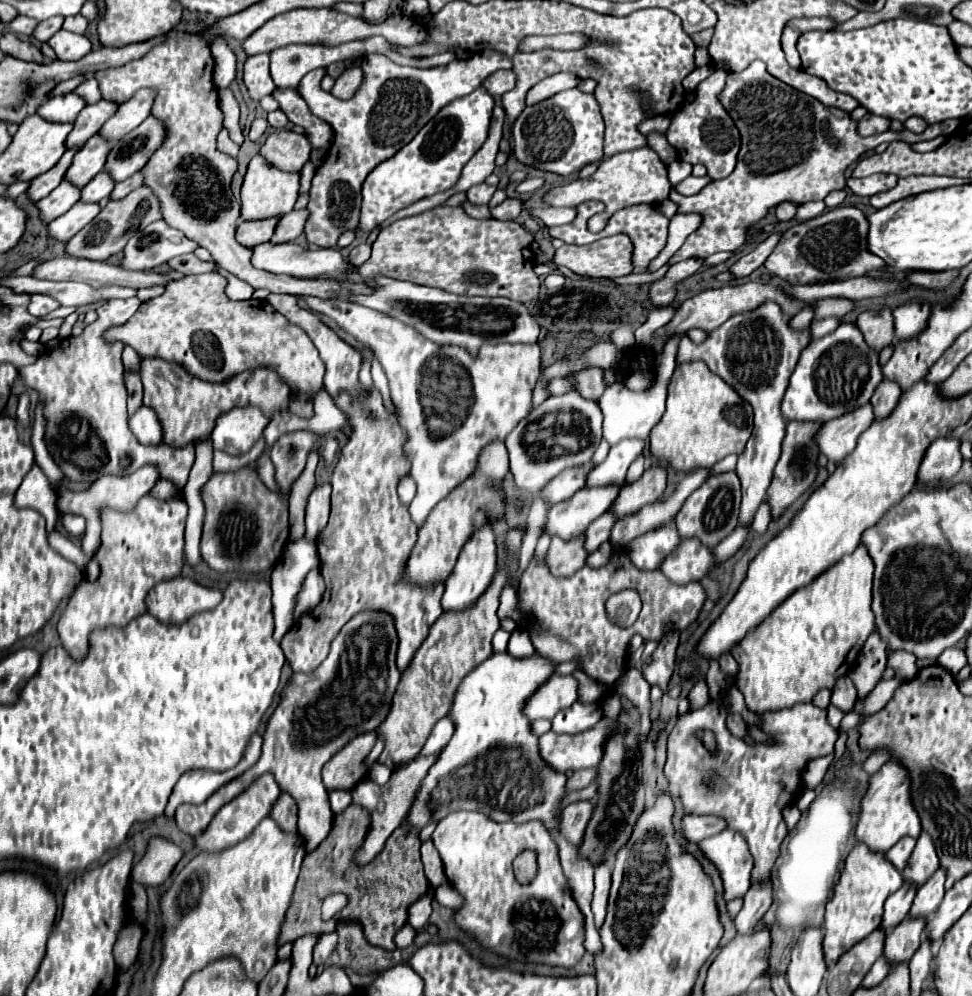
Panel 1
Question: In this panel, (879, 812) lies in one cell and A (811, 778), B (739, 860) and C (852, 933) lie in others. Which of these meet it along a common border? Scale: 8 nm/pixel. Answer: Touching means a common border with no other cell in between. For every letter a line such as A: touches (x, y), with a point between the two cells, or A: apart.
A: apart
B: apart
C: touches (869, 848)

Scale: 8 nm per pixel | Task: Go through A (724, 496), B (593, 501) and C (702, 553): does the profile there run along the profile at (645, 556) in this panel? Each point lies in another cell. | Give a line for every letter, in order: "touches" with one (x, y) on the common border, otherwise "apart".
A: touches (676, 529)
B: apart
C: touches (668, 554)

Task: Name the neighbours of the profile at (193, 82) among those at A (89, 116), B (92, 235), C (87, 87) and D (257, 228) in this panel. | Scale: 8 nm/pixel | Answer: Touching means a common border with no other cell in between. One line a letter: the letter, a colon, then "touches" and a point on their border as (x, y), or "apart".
A: touches (110, 101)
B: touches (155, 197)
C: touches (98, 85)
D: touches (237, 241)

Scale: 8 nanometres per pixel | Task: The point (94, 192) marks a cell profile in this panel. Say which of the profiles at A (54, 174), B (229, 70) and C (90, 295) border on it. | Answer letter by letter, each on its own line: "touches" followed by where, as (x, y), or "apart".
A: apart
B: apart
C: apart

